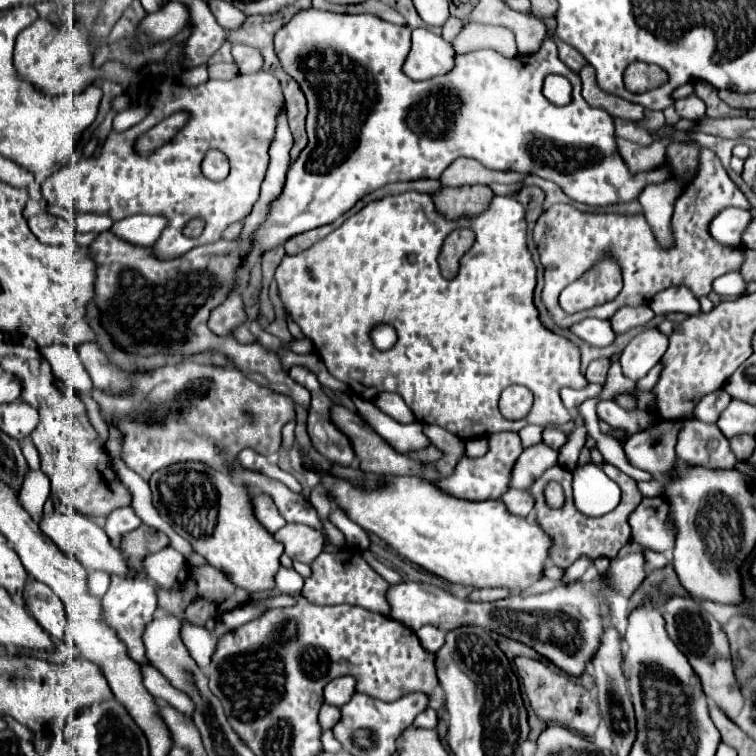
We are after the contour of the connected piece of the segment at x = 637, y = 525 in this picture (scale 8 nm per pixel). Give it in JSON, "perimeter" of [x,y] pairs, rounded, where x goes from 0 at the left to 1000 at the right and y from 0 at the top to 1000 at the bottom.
{"perimeter":[[[878,657],[849,660],[833,681],[836,713],[849,724],[878,729],[892,721],[892,697],[884,689],[884,663]]]}

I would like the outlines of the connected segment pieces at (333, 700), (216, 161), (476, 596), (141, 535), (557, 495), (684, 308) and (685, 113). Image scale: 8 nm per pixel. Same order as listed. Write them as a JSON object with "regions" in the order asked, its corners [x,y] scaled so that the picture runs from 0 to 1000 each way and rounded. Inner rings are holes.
{"regions":[[[[447,896],[447,898],[437,901],[434,909],[429,909],[429,927],[434,933],[452,935],[455,930],[460,930],[460,925],[466,925],[468,906],[471,906],[471,901],[466,896]]],[[[278,197],[267,213],[267,229],[280,239],[294,239],[302,231],[299,205],[288,197]]],[[[627,779],[619,787],[619,792],[630,795],[630,798],[640,798],[640,795],[659,795],[659,792],[667,792],[672,787],[675,787],[672,779]]],[[[185,694],[183,700],[164,705],[159,710],[156,726],[172,742],[188,742],[193,734],[212,729],[222,721],[222,710],[196,694]]],[[[733,636],[725,639],[720,655],[722,655],[722,665],[725,665],[728,671],[743,671],[743,665],[746,665],[746,652],[743,652],[743,644],[741,644],[738,639],[733,639]]],[[[886,380],[884,385],[873,385],[873,390],[868,390],[868,396],[860,401],[860,409],[868,417],[881,417],[892,411],[918,417],[926,411],[926,401],[915,390],[915,385],[910,385],[910,380]]],[[[910,126],[910,128],[905,128],[905,131],[897,131],[894,136],[892,136],[892,142],[894,142],[894,149],[902,155],[902,157],[929,157],[929,155],[934,155],[934,139],[921,128],[921,126]]]]}

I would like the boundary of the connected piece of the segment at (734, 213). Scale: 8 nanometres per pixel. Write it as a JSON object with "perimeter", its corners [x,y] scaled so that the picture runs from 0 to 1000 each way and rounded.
{"perimeter":[[[960,274],[939,295],[942,316],[950,316],[950,321],[979,324],[979,311],[984,308],[992,290],[995,290],[992,279],[976,276],[976,274]]]}

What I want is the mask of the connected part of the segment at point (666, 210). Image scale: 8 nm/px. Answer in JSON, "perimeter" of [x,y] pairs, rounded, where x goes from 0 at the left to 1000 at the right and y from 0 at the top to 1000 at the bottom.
{"perimeter":[[[881,237],[878,242],[862,242],[847,253],[847,271],[852,279],[852,287],[862,306],[868,306],[868,321],[873,327],[889,327],[889,282],[892,269],[903,247],[894,237]]]}

